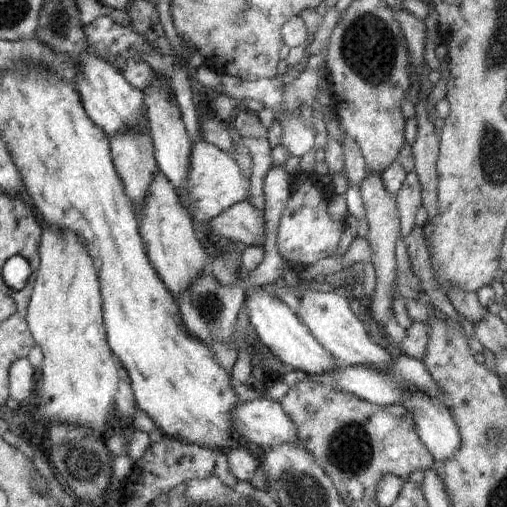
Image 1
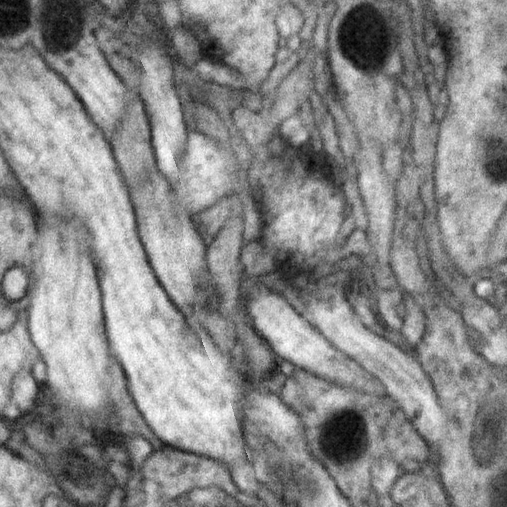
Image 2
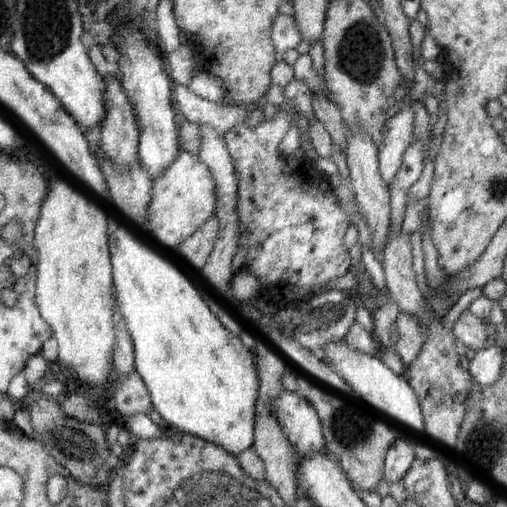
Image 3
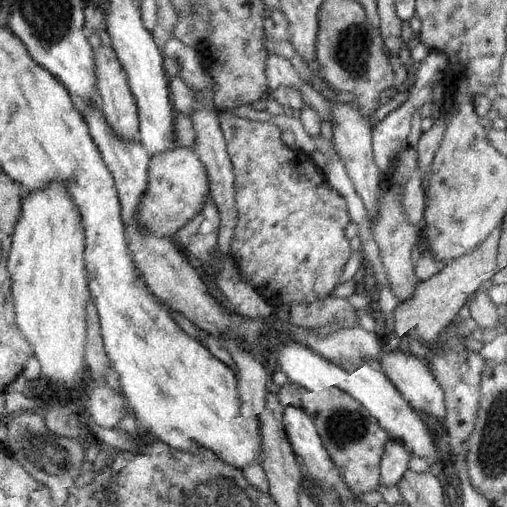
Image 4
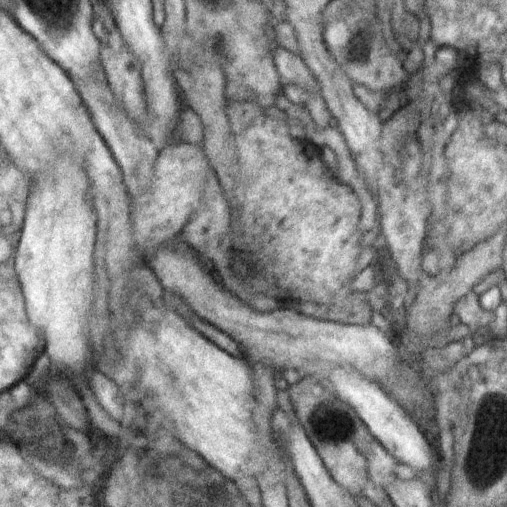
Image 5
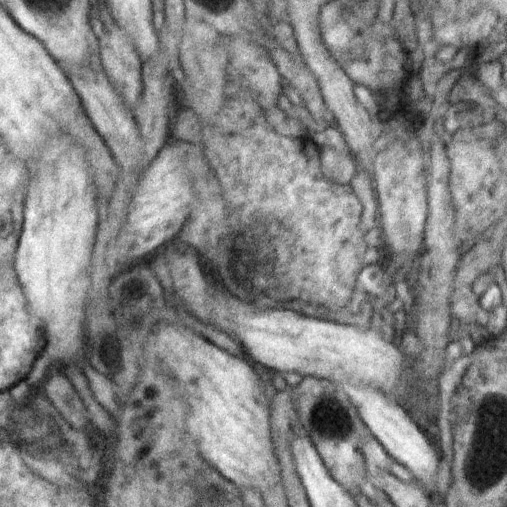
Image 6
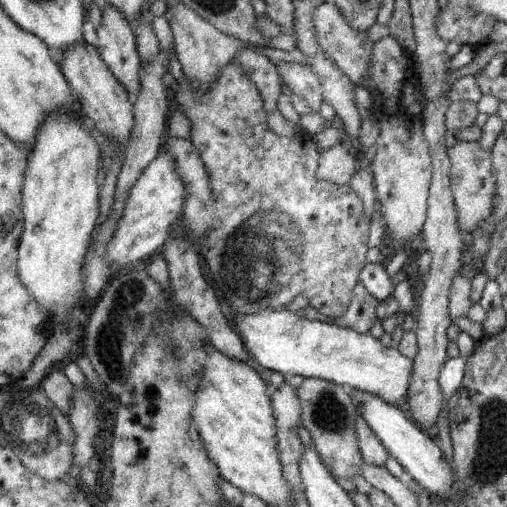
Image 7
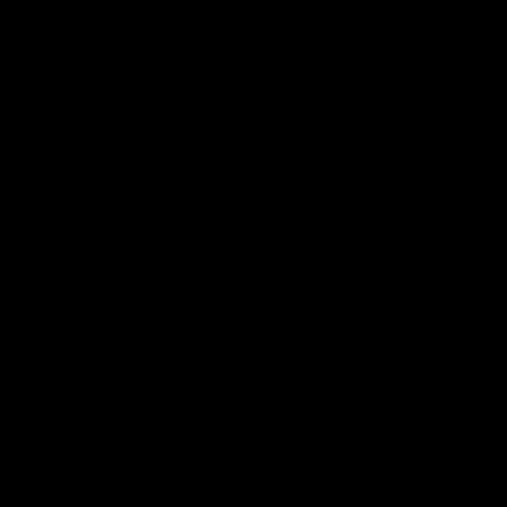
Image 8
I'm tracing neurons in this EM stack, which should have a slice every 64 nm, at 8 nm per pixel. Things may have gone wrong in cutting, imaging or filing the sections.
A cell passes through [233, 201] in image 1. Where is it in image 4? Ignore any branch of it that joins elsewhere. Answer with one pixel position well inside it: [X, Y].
[177, 191]

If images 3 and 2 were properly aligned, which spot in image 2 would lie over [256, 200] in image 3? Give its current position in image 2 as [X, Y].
[262, 180]

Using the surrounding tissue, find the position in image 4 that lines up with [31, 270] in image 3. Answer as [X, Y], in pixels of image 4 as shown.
[9, 291]

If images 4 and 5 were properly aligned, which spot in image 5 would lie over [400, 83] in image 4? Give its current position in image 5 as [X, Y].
[410, 78]

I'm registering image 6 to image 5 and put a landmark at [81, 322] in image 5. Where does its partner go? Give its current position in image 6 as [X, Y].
[81, 322]

